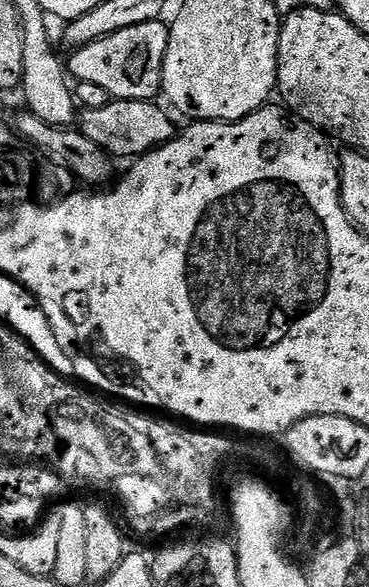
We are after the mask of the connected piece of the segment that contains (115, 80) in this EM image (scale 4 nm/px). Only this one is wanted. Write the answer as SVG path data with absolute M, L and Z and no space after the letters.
M163 20L147 21L138 23L134 27L126 27L117 33L106 35L89 45L81 45L75 50L72 58L67 59L66 69L76 81L85 81L86 83L98 83L108 92L109 98L122 101L152 101L155 93L161 92L162 86L162 67L164 66L164 56L168 46L169 26L163 25Z

